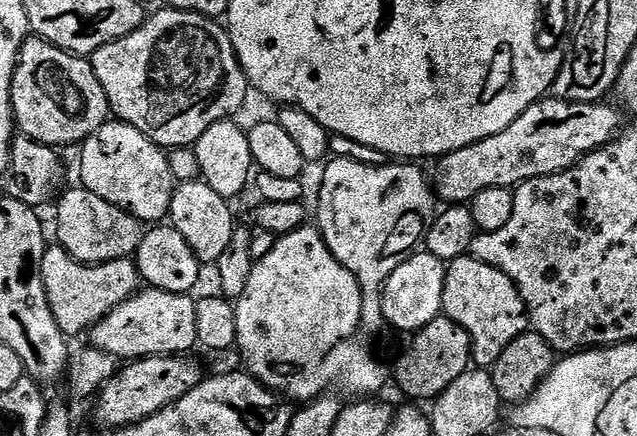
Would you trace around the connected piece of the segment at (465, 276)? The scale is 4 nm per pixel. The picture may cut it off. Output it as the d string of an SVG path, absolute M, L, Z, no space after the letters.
M470 255L458 257L447 265L443 313L470 335L471 356L479 367L495 365L501 359L501 351L529 329L527 308L513 279L495 265L481 263Z

